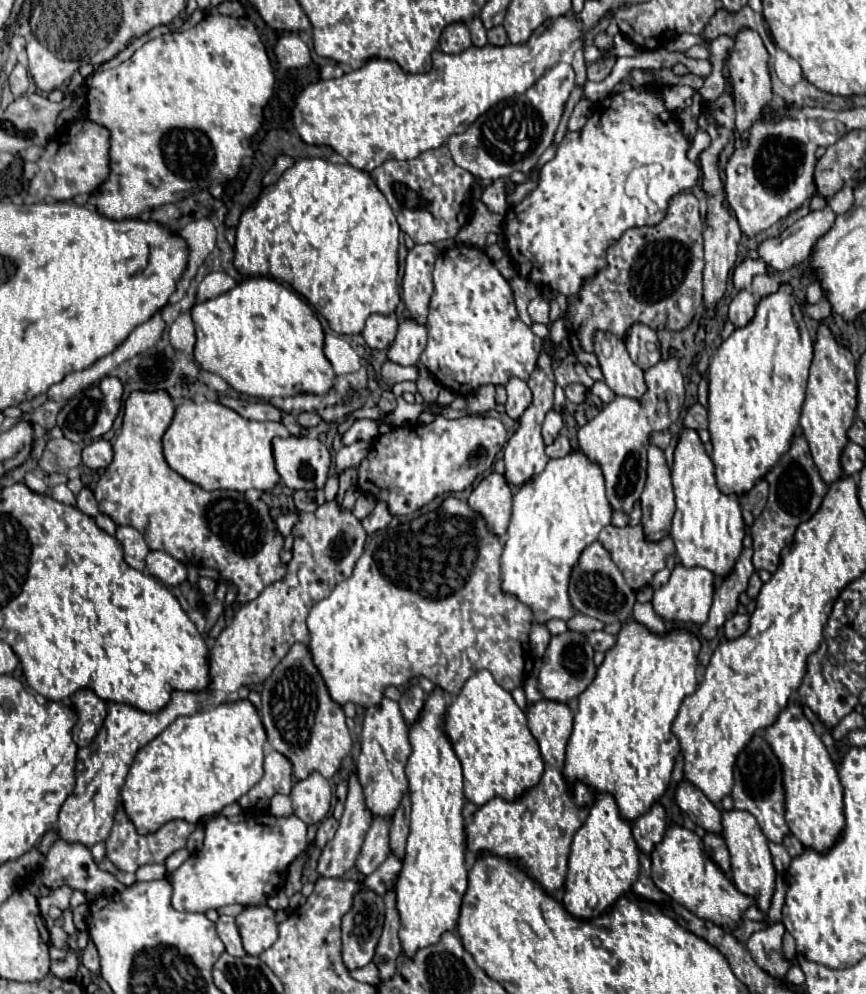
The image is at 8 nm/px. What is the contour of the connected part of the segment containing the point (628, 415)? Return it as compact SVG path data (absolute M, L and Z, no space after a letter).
M670 352L668 360L662 360L646 370L646 386L648 392L642 400L618 396L610 404L606 404L594 420L578 428L580 450L590 462L600 466L606 482L606 496L614 512L630 514L634 504L640 500L646 484L646 446L650 440L650 432L670 428L670 416L674 416L674 420L680 416L684 386L682 374L674 360L674 352Z

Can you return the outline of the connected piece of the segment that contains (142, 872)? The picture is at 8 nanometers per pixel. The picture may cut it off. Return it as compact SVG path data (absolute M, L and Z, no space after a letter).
M146 864L146 866L140 866L136 870L136 878L142 882L146 880L162 880L168 876L168 870L164 864Z

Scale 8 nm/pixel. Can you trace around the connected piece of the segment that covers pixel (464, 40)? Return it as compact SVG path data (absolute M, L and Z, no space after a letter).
M458 22L458 24L444 28L444 34L440 38L440 50L444 54L460 54L470 46L472 46L472 42L470 42L470 32L468 32L466 24Z

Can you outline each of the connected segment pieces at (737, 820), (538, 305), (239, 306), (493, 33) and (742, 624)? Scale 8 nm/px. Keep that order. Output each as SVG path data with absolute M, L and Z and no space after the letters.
M722 810L722 818L724 818L724 840L730 850L730 858L732 858L732 880L742 894L746 894L754 900L754 904L758 906L760 912L768 914L772 896L776 892L776 870L774 870L772 856L768 850L768 840L764 838L762 830L758 828L756 818L752 818L752 814L748 814L748 812Z
M536 296L530 304L528 304L528 314L532 318L532 322L538 324L548 324L548 312L550 312L550 304L544 296Z
M250 278L240 282L226 294L220 294L206 302L198 302L192 308L192 320L196 324L196 362L202 366L202 370L218 374L242 394L264 400L306 392L324 396L334 386L336 374L324 354L324 330L316 312L298 294L294 294L274 278Z
M496 26L496 28L488 30L488 44L490 46L506 46L508 44L506 30L502 26Z
M736 614L734 618L730 618L726 624L724 624L724 634L728 640L734 640L734 638L740 638L746 630L750 628L750 616L742 616L742 614Z

